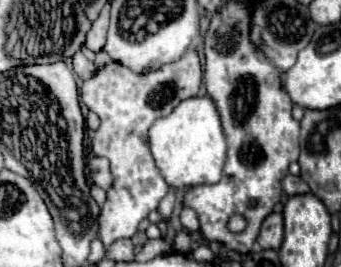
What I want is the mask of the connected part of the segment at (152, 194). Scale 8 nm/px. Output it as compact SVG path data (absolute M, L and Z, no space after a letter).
M189 47L181 59L147 73L135 73L125 65L109 63L91 79L83 81L81 101L101 119L101 125L91 139L91 151L97 157L109 159L113 175L113 185L107 189L107 201L99 213L99 237L105 247L115 239L133 237L139 223L155 211L159 201L167 195L169 187L163 183L159 169L149 155L149 147L145 147L147 131L159 117L167 117L181 101L195 97L201 79L203 71L199 55Z

